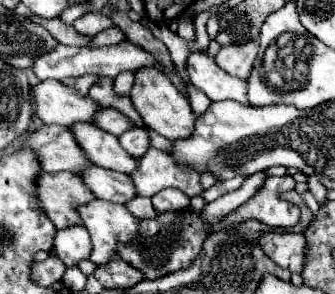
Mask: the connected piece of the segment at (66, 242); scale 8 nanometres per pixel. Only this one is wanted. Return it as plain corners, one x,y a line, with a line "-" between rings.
67,227
59,229
55,235
57,257
65,267
73,267
91,255
91,237
85,227

